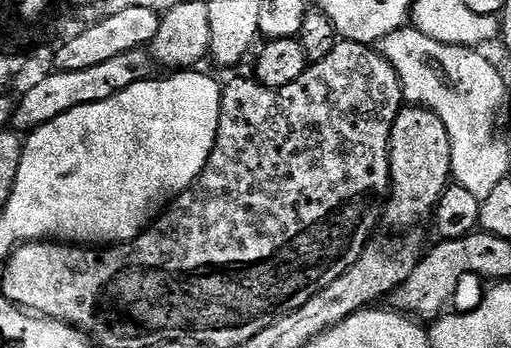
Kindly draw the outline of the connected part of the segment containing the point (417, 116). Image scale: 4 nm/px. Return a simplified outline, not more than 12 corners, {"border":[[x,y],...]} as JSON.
{"border":[[404,107],[390,136],[384,221],[410,229],[451,184],[448,132]]}

